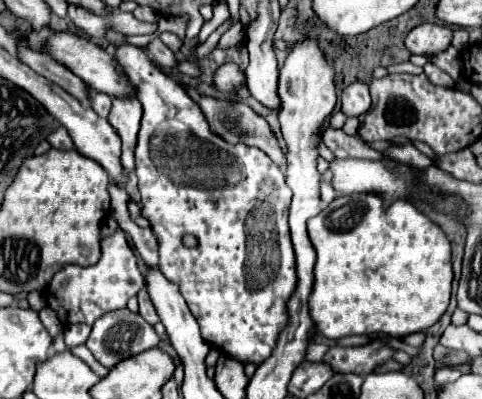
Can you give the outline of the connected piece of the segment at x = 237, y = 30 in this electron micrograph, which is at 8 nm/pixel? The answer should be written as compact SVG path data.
M235 24L235 26L231 26L231 28L221 36L219 48L221 48L221 50L233 48L235 44L239 44L239 42L243 40L243 36L245 36L245 26L243 26L243 24Z

